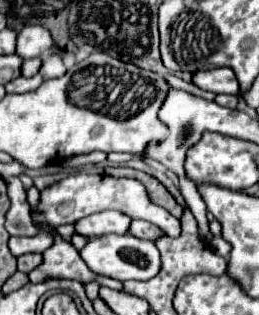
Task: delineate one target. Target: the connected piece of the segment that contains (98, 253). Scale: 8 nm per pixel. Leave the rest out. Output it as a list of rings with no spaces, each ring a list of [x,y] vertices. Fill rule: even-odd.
[[[110,234],[102,238],[88,238],[88,244],[80,250],[82,260],[88,264],[88,268],[96,274],[116,278],[120,282],[126,280],[148,280],[154,278],[160,272],[160,252],[154,242],[140,240],[132,234]]]

